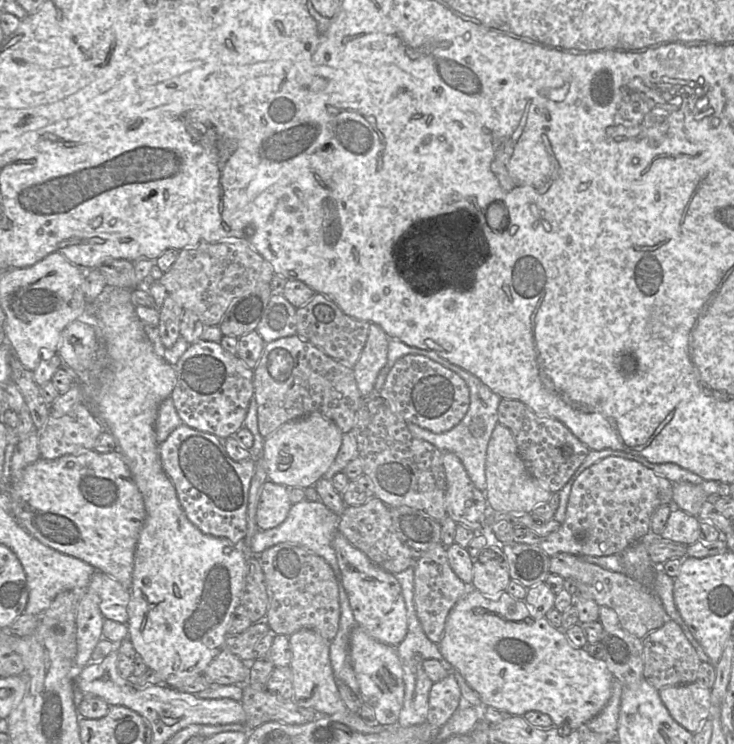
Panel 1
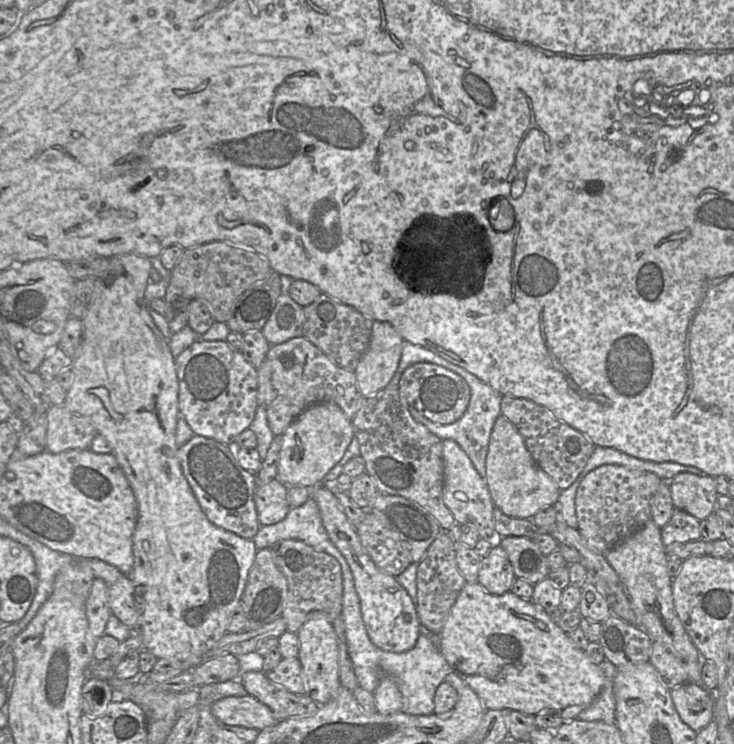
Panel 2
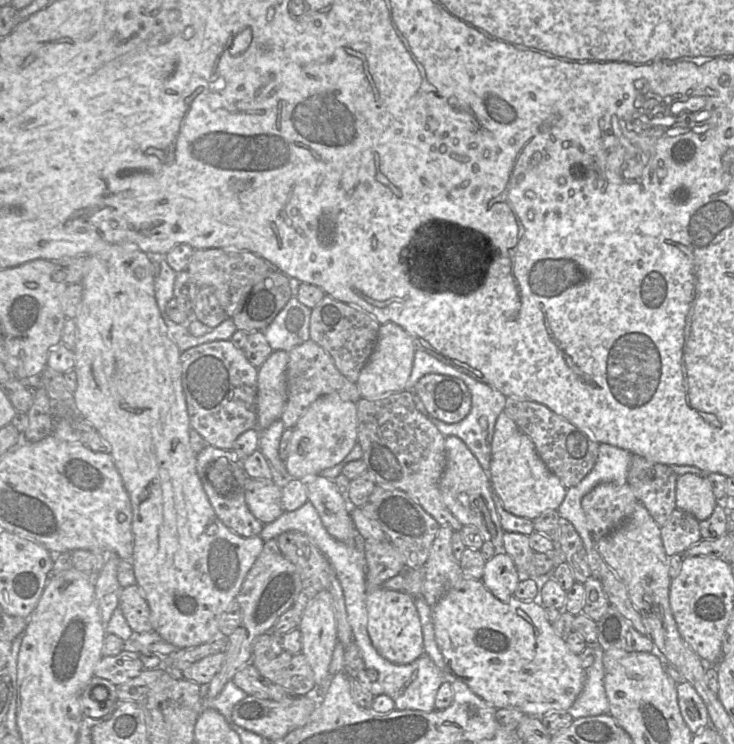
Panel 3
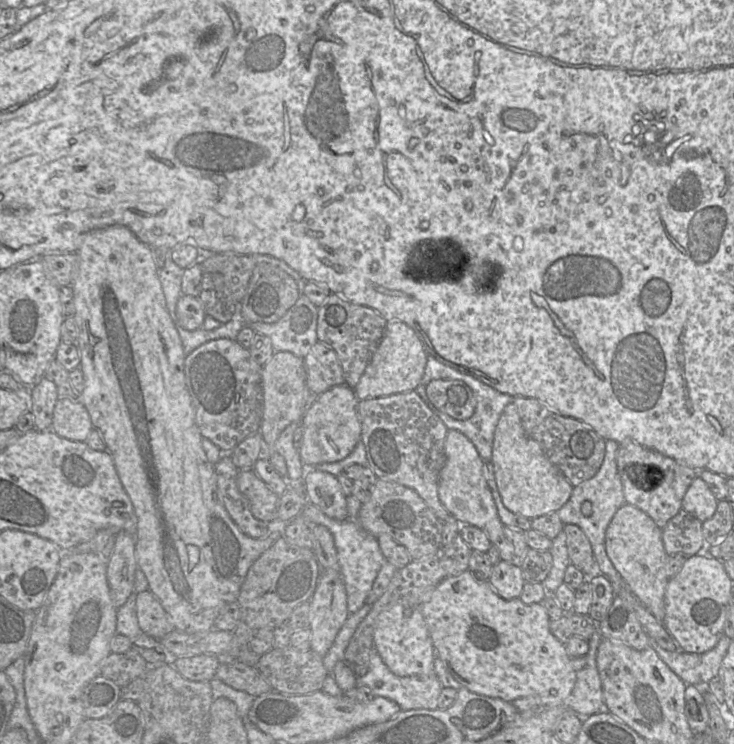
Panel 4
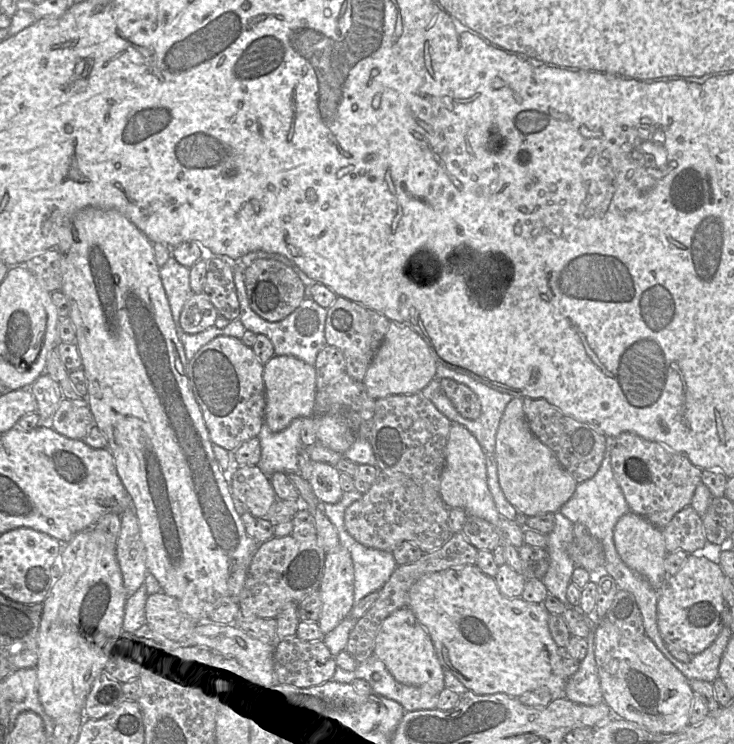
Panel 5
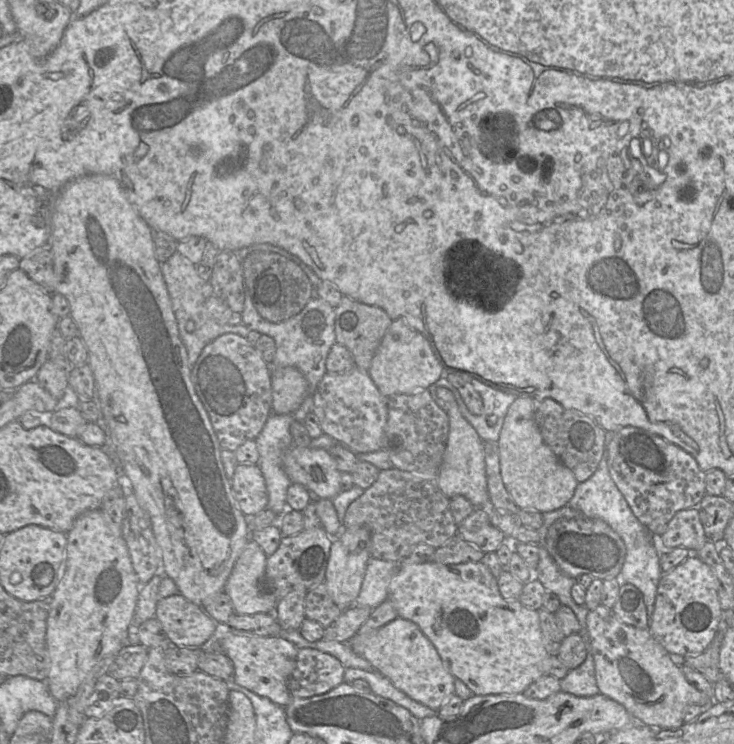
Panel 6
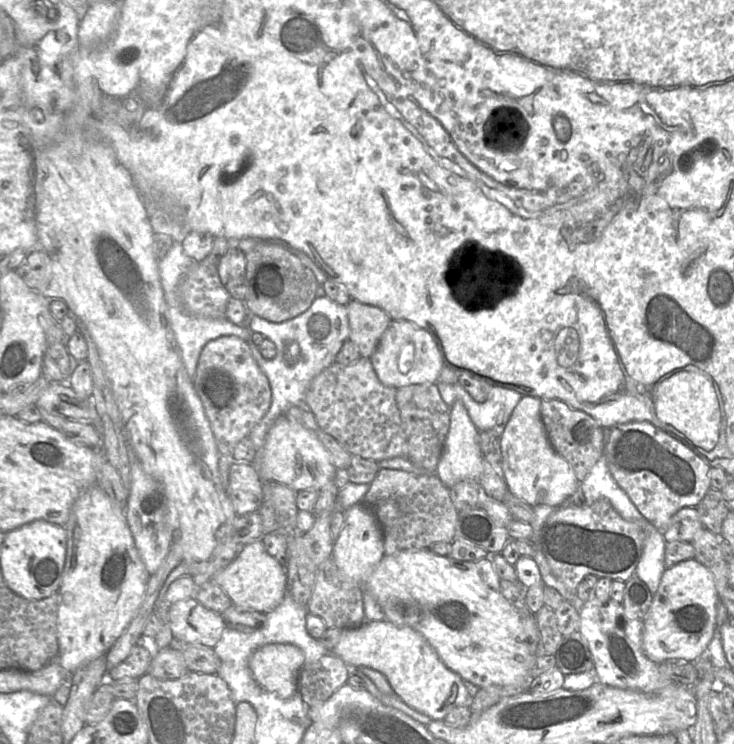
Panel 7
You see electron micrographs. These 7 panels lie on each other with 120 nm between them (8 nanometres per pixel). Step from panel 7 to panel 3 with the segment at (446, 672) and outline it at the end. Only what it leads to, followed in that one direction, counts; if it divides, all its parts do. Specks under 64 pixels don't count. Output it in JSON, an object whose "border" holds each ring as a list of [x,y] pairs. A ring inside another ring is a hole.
{"border":[[[367,586],[366,608],[368,635],[383,658],[397,665],[405,665],[425,653],[422,627],[413,597],[403,591],[394,591],[383,586],[369,589]]]}

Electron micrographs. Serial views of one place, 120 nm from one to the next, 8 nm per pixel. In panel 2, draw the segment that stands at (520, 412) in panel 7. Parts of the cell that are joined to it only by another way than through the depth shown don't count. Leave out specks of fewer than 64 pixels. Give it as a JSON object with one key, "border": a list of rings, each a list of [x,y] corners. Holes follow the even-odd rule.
{"border":[[[501,414],[496,419],[490,435],[486,457],[486,482],[494,506],[514,518],[532,520],[541,508],[553,506],[561,491],[537,465],[515,425]]]}

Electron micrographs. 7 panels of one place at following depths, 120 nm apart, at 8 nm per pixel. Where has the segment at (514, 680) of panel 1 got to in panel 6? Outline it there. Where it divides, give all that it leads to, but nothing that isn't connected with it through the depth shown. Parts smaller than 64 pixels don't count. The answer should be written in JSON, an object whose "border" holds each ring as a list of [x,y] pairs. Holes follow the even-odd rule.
{"border":[[[403,560],[399,563],[398,570],[390,582],[388,598],[395,606],[399,617],[411,620],[419,626],[422,632],[435,646],[449,672],[455,678],[462,680],[474,695],[520,694],[523,693],[531,683],[543,676],[542,662],[549,654],[543,644],[538,612],[525,607],[519,599],[504,599],[499,592],[497,579],[481,561],[444,565],[433,561],[414,563]]]}

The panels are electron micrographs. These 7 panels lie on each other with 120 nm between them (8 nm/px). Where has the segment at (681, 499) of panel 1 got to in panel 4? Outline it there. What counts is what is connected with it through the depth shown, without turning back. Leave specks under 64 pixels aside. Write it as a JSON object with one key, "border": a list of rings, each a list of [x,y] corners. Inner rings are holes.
{"border":[[[696,476],[683,497],[682,509],[704,522],[715,513],[717,502],[707,484]]]}

